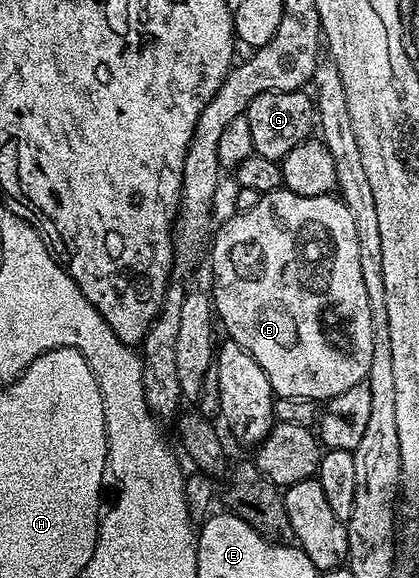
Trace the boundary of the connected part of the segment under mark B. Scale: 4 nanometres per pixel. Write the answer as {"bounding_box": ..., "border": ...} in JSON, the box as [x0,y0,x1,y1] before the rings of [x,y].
{"bounding_box":[211,186,371,402],"border":[[[284,186],[276,192],[261,195],[255,206],[245,211],[238,211],[221,229],[216,229],[211,240],[211,256],[213,252],[213,288],[211,299],[216,319],[226,328],[228,339],[235,341],[267,374],[267,382],[271,382],[274,397],[307,398],[314,402],[324,402],[333,396],[343,394],[343,390],[351,390],[351,386],[362,383],[369,375],[371,366],[371,306],[367,306],[367,286],[363,286],[363,274],[359,270],[359,238],[355,238],[355,222],[351,222],[351,210],[336,195],[300,196],[288,192]]]}

